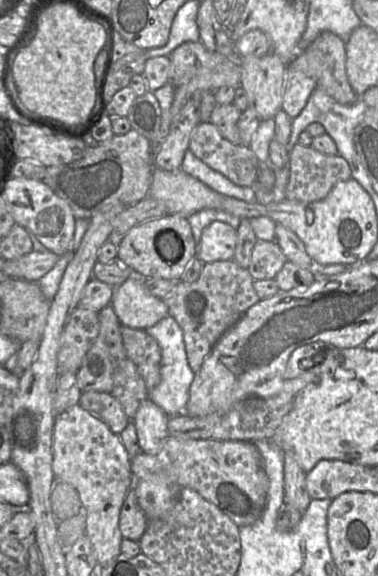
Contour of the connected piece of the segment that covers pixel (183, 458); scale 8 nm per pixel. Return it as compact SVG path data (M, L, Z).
M168 436L157 454L150 455L140 451L130 458L130 466L135 480L155 471L166 472L173 483L198 492L238 527L254 524L266 506L269 479L257 447L250 441L182 439Z

